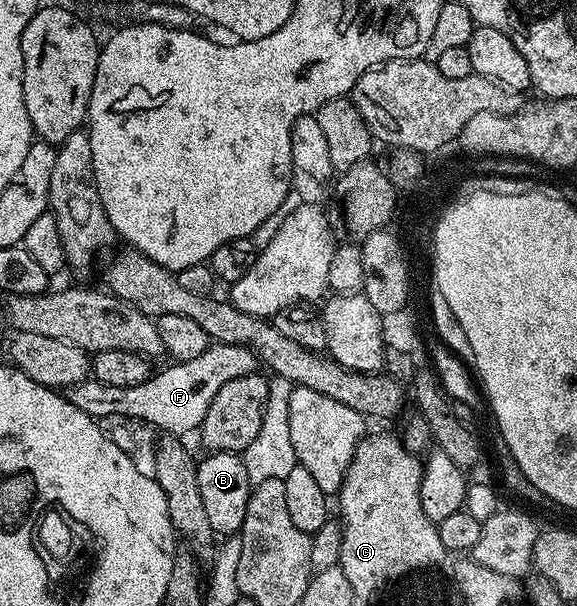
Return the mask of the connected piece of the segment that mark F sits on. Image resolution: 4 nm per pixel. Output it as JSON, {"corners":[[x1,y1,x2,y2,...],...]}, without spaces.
{"corners":[[213,342,198,357,190,361,172,361,169,367,157,370,142,385,102,385,91,377,78,385,67,388,66,394,70,405,78,405,82,413,94,420,102,417,130,417,141,424,149,423,152,427,164,431,168,437,185,437,195,432,206,417,206,409,210,409,210,401,214,401,214,393,226,385,226,381,234,381,234,377,246,377,257,370,256,352,242,344,226,344]]}

